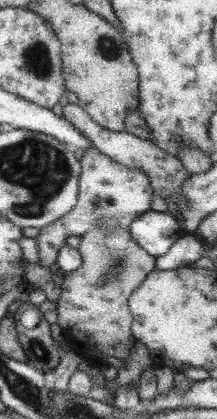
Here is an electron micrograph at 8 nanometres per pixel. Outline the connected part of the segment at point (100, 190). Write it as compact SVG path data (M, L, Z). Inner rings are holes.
M90 148L79 159L81 173L76 205L64 217L39 229L35 236L38 246L37 264L49 266L55 262L60 248L68 236L82 236L92 228L121 228L129 230L130 224L141 214L151 211L153 190L149 180L137 168L126 168L100 152Z

